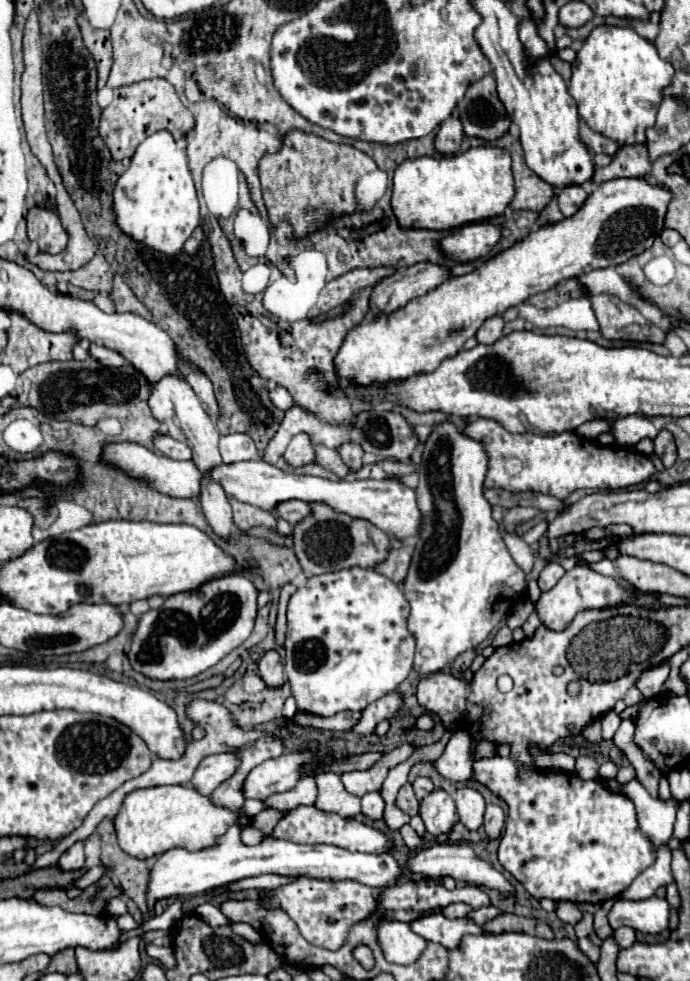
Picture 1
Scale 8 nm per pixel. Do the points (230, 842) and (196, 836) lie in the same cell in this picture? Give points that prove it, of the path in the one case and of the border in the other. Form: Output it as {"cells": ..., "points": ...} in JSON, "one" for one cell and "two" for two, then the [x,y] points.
{"cells":"two","points":[[151,861],[155,857],[169,852],[172,848],[185,848],[190,852],[213,848],[218,843],[218,838],[224,836],[232,826],[240,825]]}

